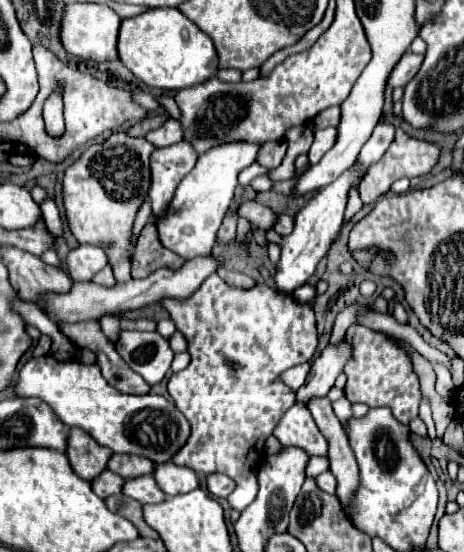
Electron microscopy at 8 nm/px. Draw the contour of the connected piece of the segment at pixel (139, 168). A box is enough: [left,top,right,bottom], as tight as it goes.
[64,133,156,283]

